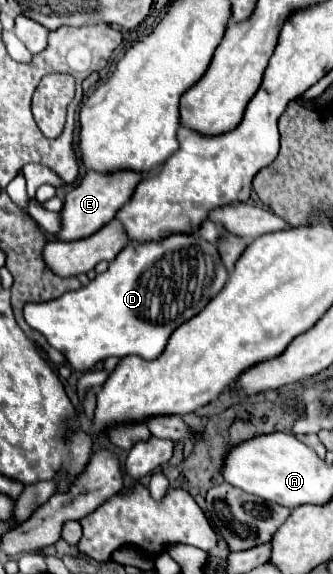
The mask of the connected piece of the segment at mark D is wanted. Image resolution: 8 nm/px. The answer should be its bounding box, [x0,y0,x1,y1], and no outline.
[23,233,227,371]

